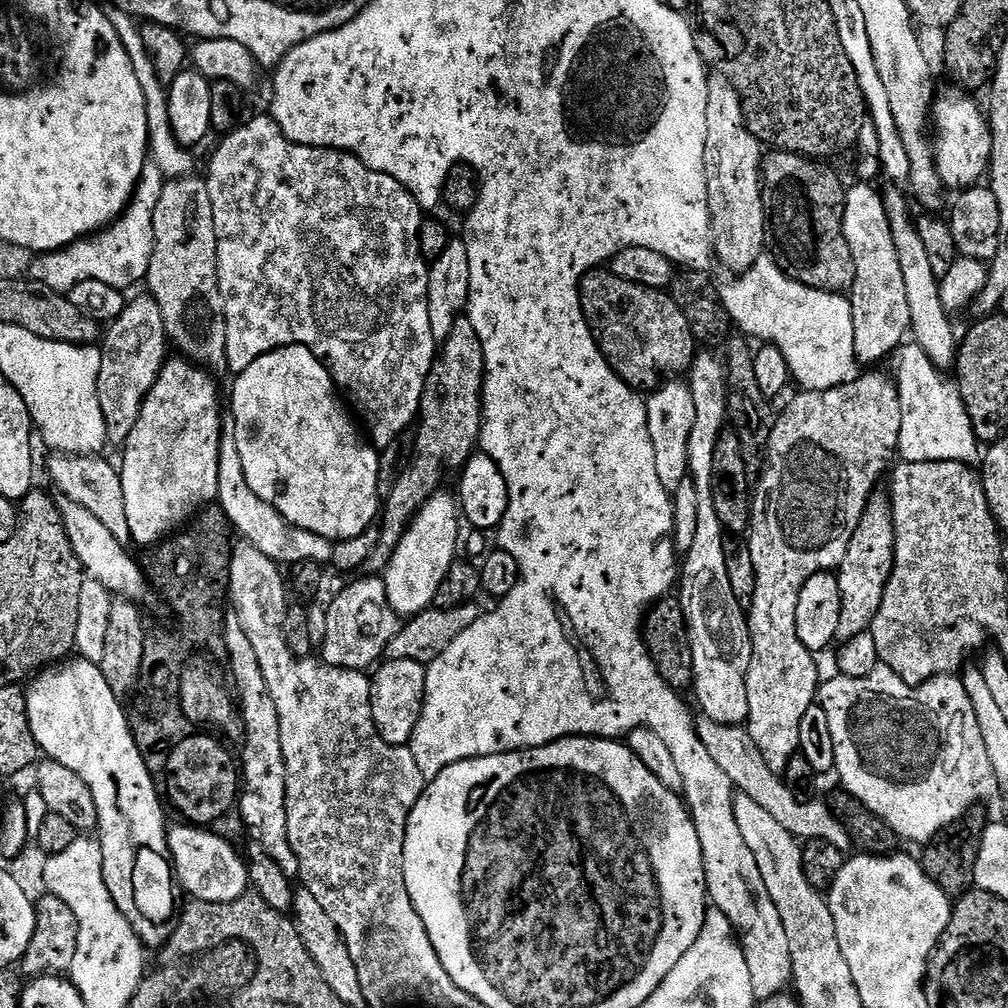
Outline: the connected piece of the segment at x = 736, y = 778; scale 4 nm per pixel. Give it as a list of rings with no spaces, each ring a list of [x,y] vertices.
[[[703,718],[695,721],[696,734],[701,742],[706,746],[706,751],[710,753],[710,758],[718,762],[722,774],[730,778],[737,793],[754,798],[762,810],[767,810],[776,821],[797,840],[803,842],[806,840],[825,840],[838,850],[847,853],[853,847],[850,834],[842,826],[840,817],[836,815],[831,807],[828,808],[820,800],[796,800],[797,793],[784,783],[783,779],[777,773],[772,772],[762,758],[758,746],[750,738],[747,727],[729,726],[719,724],[713,720]]]

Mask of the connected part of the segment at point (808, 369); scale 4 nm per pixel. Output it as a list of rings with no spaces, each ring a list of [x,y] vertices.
[[[761,255],[756,264],[746,272],[739,273],[738,278],[723,293],[724,308],[729,321],[736,324],[745,337],[757,336],[757,341],[773,344],[782,352],[782,358],[788,363],[791,379],[800,383],[806,392],[821,392],[834,386],[842,386],[856,379],[858,361],[852,337],[852,301],[847,295],[838,292],[823,292],[810,286],[800,284],[784,275],[771,255]]]

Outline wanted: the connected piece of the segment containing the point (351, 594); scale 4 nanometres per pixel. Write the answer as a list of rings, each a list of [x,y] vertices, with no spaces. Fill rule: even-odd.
[[[364,574],[356,579],[360,578],[346,585],[333,598],[332,605],[327,605],[326,634],[318,651],[329,668],[371,669],[383,657],[384,647],[396,633],[398,617],[388,605],[383,579],[376,574]]]

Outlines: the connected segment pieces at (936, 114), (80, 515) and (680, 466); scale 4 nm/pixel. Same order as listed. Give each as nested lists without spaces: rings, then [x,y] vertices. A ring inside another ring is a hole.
[[[947,86],[935,93],[930,109],[930,124],[936,128],[934,159],[940,183],[945,189],[963,190],[981,183],[992,162],[992,131],[988,128],[985,113],[971,100],[967,91]]]
[[[61,499],[58,504],[58,513],[61,523],[64,524],[64,533],[68,536],[68,545],[79,560],[81,569],[91,579],[97,580],[113,597],[140,602],[147,592],[150,592],[150,585],[142,571],[141,565],[122,545],[116,541],[116,532],[106,530],[94,514],[75,504],[72,500]]]
[[[672,378],[661,383],[647,397],[646,426],[650,434],[650,442],[654,442],[654,466],[658,469],[658,479],[669,494],[676,491],[679,484],[689,479],[688,446],[690,430],[694,426],[694,398],[687,383],[680,378]]]

